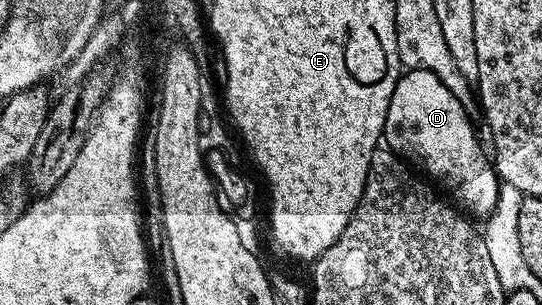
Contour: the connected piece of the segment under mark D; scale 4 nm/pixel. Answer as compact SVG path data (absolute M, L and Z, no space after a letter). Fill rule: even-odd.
M424 68L404 71L395 83L393 98L389 98L383 140L396 156L406 158L412 165L420 164L436 185L444 184L455 195L456 205L464 204L459 206L472 217L486 218L493 210L501 181L488 153L475 145L475 132L463 108L464 101L456 98L437 74Z

